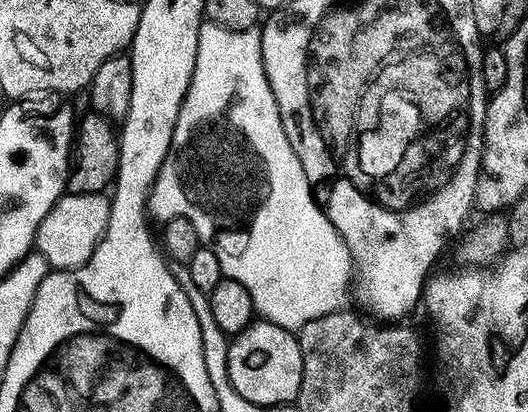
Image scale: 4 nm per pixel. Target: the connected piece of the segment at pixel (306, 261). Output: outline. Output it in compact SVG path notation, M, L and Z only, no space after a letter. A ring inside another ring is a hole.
M205 21L200 27L198 36L198 48L196 49L196 63L192 79L188 84L178 118L172 132L172 143L168 149L168 155L162 160L162 164L156 173L156 179L152 185L152 191L148 194L147 213L153 219L160 218L161 223L169 222L171 218L185 218L194 224L194 232L198 232L201 243L209 246L218 256L218 264L222 264L225 278L238 280L246 292L250 292L250 300L256 306L256 314L261 319L273 322L282 327L283 330L299 331L301 326L318 316L333 314L335 310L341 309L348 298L348 285L354 282L354 263L342 236L330 224L327 214L324 213L321 203L312 195L313 183L308 181L306 172L294 156L294 148L290 148L290 140L284 131L284 125L280 119L280 109L274 100L274 92L268 83L268 77L264 71L262 58L260 56L260 30L227 30L218 24Z

